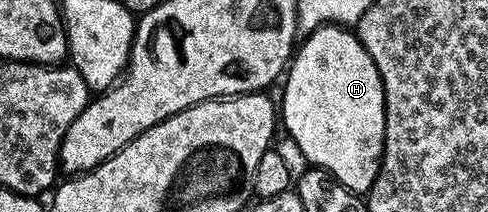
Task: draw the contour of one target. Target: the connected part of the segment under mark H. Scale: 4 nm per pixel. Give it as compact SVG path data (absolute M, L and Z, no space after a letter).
M346 25L317 27L303 39L294 51L282 83L282 129L283 126L287 129L288 136L295 141L296 148L311 161L308 163L312 167L326 170L355 194L366 195L379 171L385 136L385 96L377 64L373 64L373 56L365 52L358 33L352 32Z

